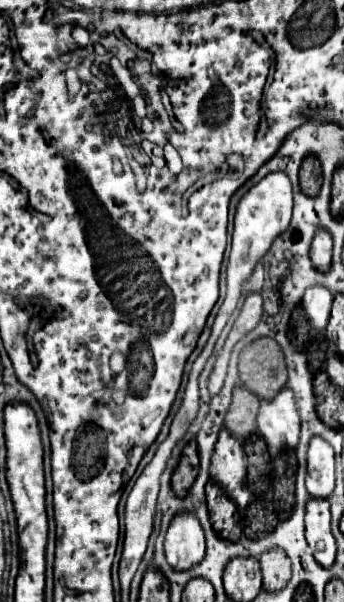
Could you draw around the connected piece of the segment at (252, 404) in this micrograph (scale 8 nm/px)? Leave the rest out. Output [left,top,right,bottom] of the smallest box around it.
[224,386,260,440]

